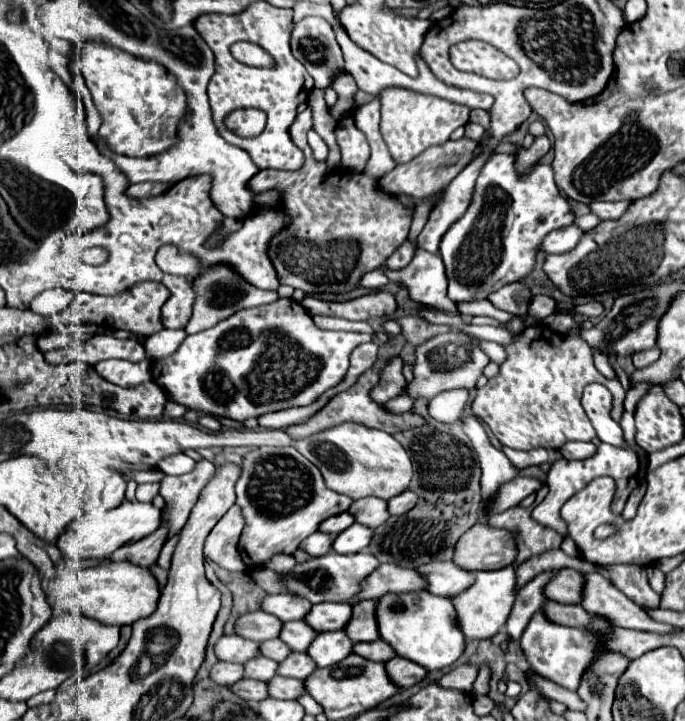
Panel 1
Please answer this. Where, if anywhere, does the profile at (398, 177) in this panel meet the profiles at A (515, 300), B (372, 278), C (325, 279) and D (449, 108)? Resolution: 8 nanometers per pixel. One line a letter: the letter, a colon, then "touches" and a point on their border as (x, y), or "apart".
A: apart
B: apart
C: touches (386, 190)
D: touches (422, 152)

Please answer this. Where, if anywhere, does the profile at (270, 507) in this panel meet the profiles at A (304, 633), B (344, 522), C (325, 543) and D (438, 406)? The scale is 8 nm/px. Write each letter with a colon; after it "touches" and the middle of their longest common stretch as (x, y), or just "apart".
A: apart
B: touches (331, 517)
C: touches (307, 537)
D: apart

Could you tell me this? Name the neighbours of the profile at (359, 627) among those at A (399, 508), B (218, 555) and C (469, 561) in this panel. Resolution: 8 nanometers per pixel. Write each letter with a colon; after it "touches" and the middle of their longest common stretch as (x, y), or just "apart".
A: apart
B: apart
C: apart

